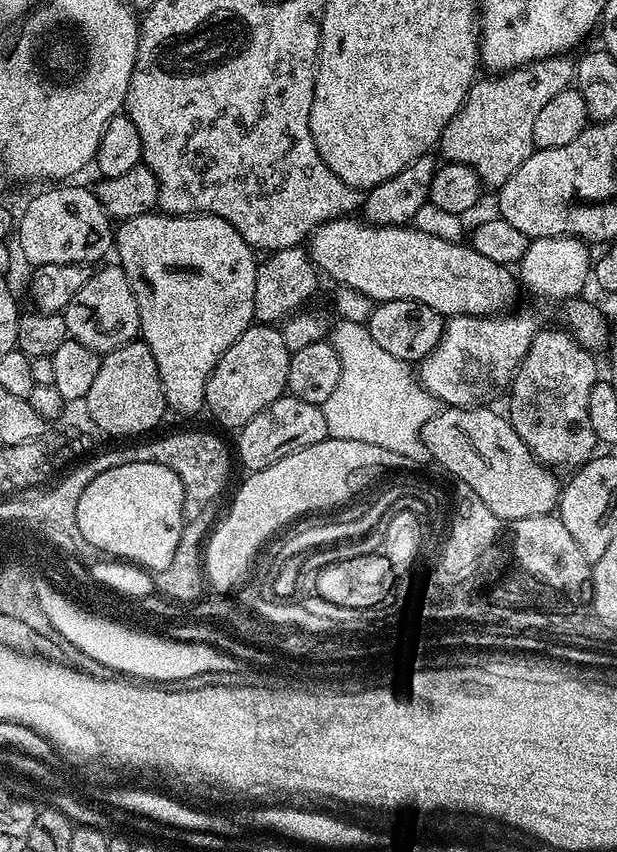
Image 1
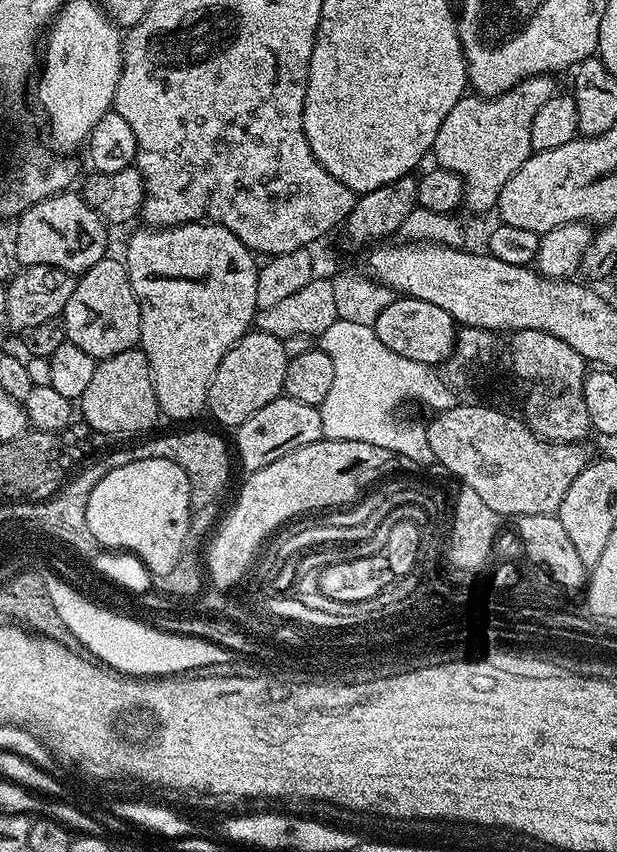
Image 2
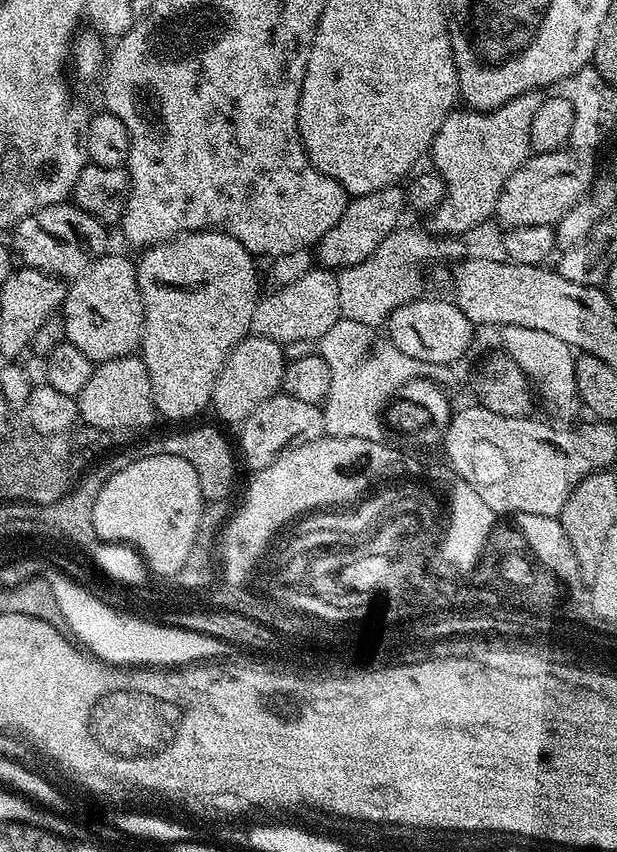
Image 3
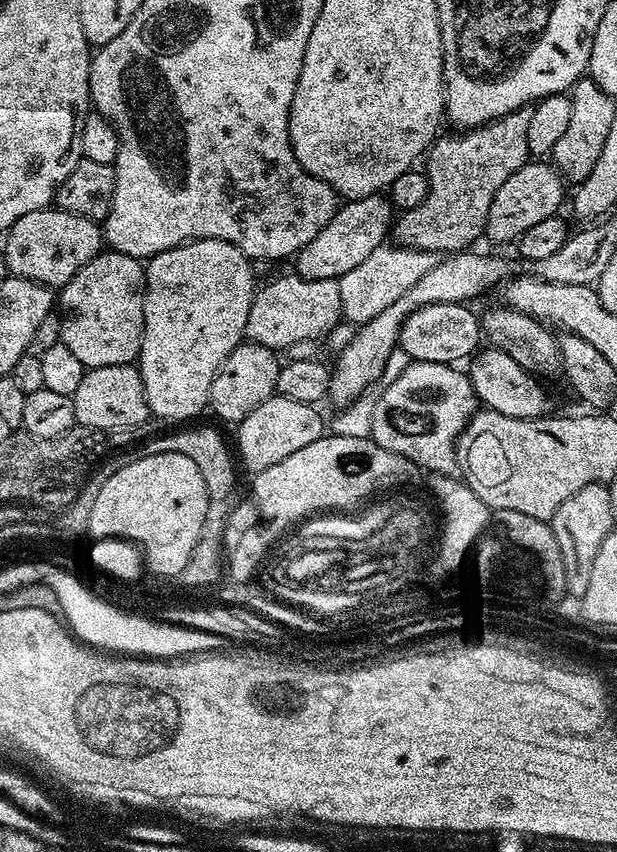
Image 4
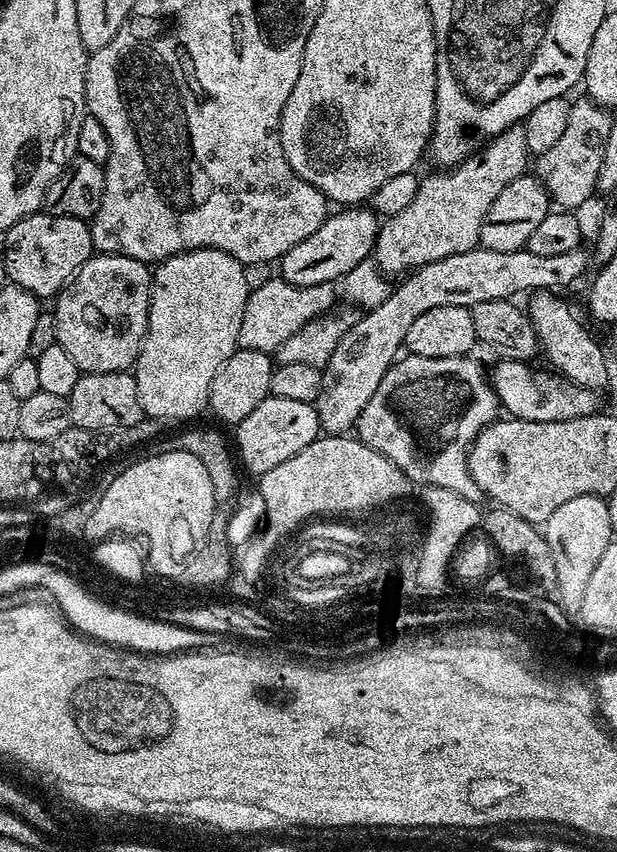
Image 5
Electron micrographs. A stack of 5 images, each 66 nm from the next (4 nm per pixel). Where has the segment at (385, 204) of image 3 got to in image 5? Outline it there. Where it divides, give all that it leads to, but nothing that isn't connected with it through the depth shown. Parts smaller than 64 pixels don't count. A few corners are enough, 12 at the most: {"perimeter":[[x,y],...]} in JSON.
{"perimeter":[[336,210],[278,261],[294,286],[345,277],[373,255],[381,221]]}

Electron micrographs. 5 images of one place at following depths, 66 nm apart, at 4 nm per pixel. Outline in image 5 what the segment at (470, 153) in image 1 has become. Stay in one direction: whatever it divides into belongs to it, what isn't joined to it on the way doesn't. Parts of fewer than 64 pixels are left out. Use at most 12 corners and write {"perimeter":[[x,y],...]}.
{"perimeter":[[523,123],[425,175],[381,223],[400,278],[477,247],[494,198],[525,175]]}

